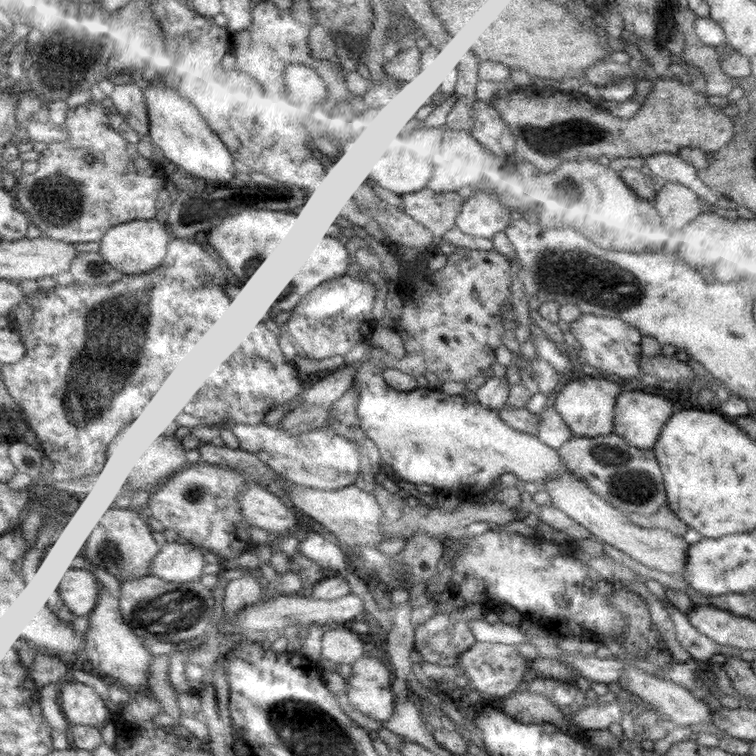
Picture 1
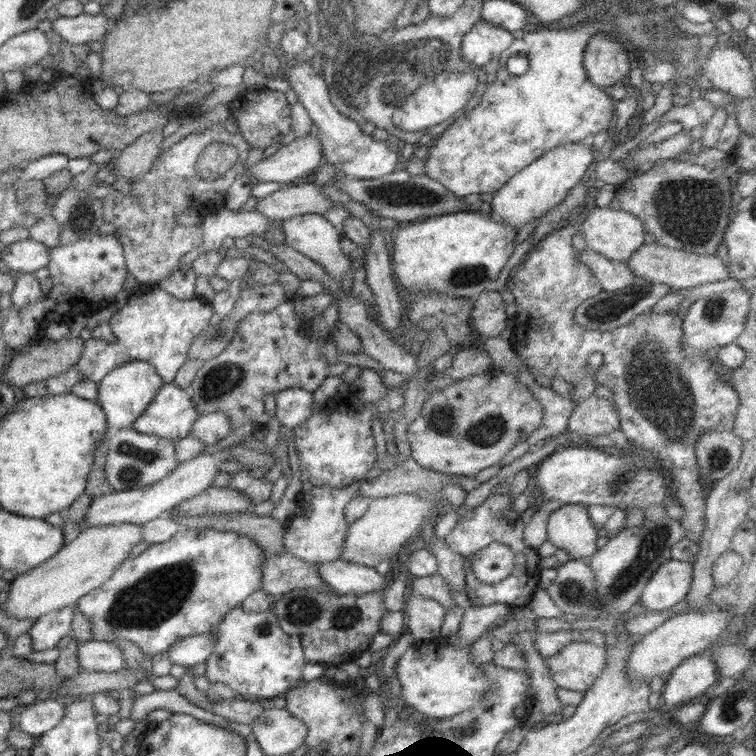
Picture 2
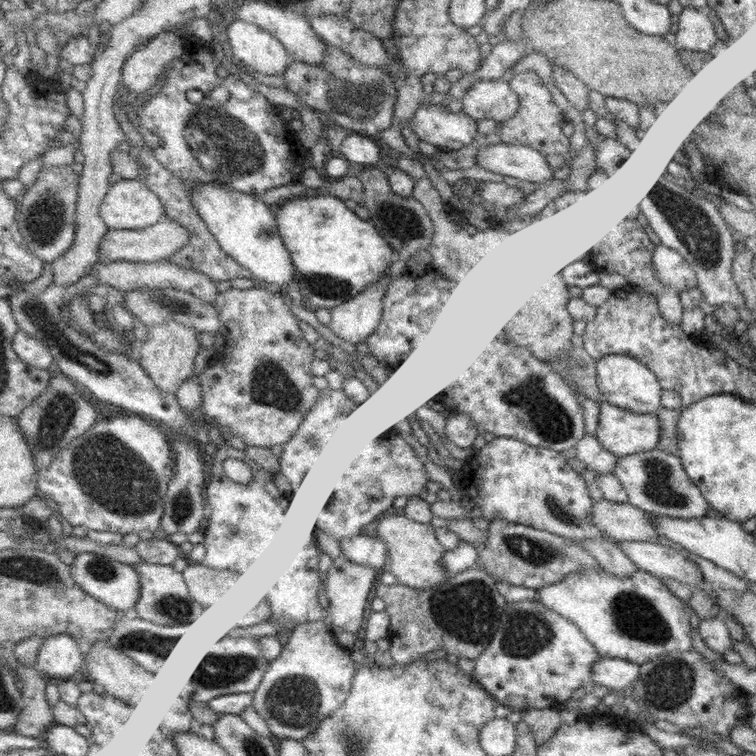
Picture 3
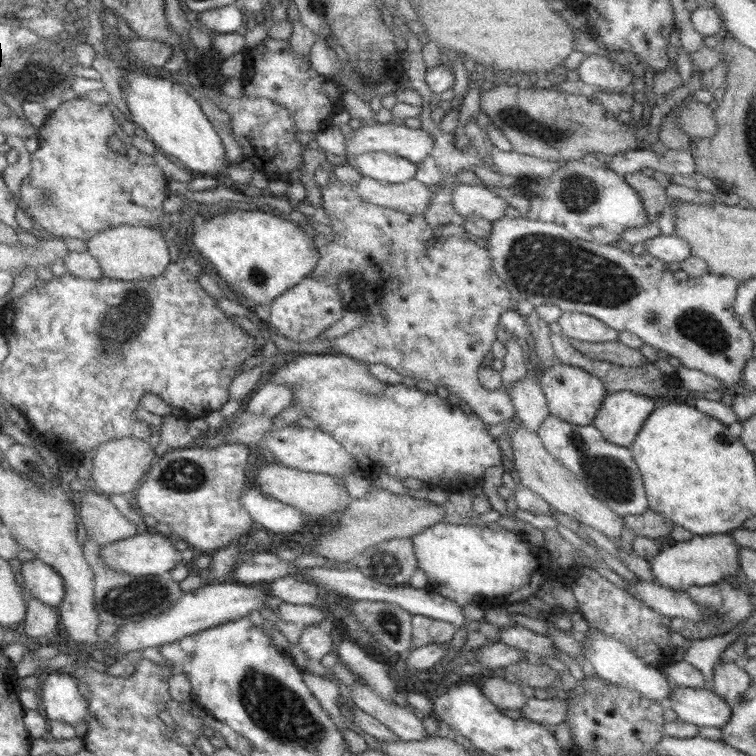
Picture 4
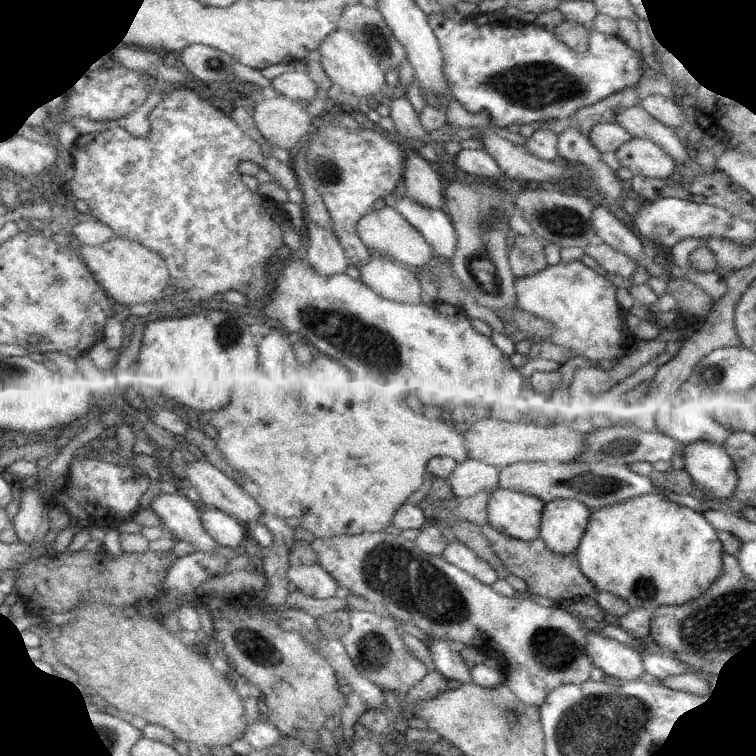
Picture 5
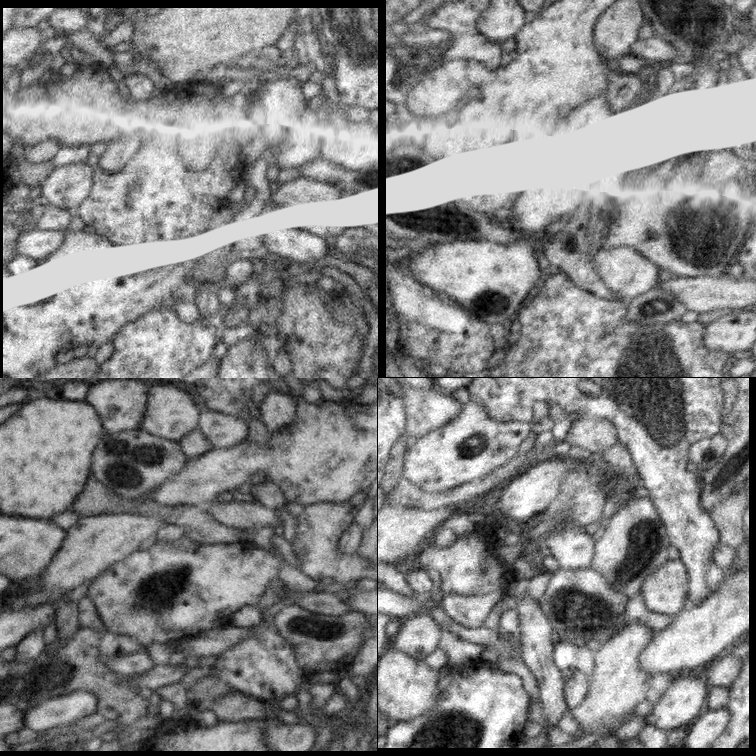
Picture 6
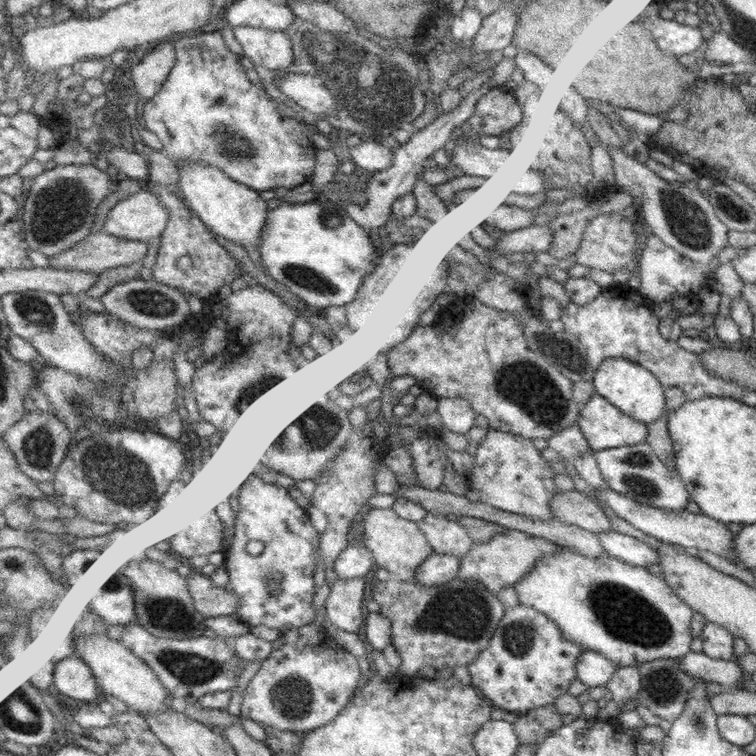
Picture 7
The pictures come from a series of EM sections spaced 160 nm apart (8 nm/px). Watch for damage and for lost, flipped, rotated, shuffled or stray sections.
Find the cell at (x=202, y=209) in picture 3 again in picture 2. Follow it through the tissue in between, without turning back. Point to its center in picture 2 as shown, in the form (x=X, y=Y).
(x=536, y=189)

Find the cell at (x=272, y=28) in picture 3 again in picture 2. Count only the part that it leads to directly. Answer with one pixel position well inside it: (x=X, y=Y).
(x=495, y=10)

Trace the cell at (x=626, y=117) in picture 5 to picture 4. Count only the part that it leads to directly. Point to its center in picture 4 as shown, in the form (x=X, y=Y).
(x=438, y=753)

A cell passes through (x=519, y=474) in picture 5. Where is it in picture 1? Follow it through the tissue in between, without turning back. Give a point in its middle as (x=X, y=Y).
(x=629, y=479)

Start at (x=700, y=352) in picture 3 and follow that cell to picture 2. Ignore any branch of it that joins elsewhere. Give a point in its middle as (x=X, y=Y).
(x=153, y=326)

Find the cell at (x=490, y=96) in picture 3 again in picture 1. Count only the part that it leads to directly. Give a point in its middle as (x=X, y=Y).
(x=488, y=128)

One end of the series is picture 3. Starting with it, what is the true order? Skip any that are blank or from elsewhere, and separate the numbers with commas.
3, 7, 2, 6, 1, 4, 5

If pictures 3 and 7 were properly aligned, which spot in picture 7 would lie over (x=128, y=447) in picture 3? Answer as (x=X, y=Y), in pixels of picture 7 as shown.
(x=126, y=445)

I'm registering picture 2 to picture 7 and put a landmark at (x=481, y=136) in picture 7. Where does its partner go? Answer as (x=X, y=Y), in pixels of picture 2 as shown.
(x=268, y=141)

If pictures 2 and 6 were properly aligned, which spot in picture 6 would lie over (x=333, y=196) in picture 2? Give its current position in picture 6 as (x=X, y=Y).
(x=323, y=190)

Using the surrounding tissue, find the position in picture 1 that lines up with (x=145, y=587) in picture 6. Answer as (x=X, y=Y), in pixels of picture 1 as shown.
(x=617, y=594)

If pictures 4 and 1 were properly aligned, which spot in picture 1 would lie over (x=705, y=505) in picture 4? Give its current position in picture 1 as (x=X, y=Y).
(x=722, y=515)

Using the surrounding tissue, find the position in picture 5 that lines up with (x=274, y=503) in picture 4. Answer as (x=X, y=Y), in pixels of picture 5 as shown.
(x=407, y=217)

